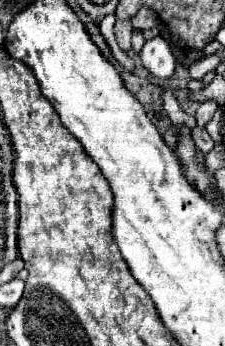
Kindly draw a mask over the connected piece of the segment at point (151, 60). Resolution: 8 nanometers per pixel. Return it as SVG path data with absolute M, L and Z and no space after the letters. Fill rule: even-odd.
M161 36L145 42L139 58L141 58L141 64L145 66L145 70L151 76L159 78L159 80L167 80L175 72L175 56L173 56L173 50L167 44L167 40L163 40Z

